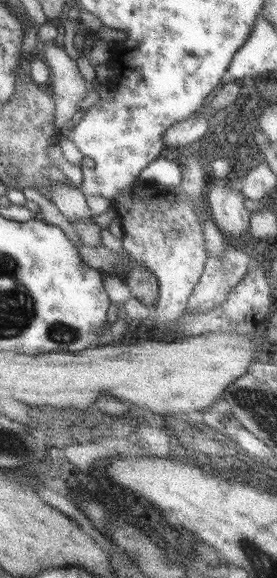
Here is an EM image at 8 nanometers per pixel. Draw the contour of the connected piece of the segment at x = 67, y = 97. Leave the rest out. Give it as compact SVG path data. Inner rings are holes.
M44 43L43 60L50 66L52 94L56 101L56 126L60 139L72 137L72 117L86 95L84 79L78 73L76 62L68 55L63 45Z

